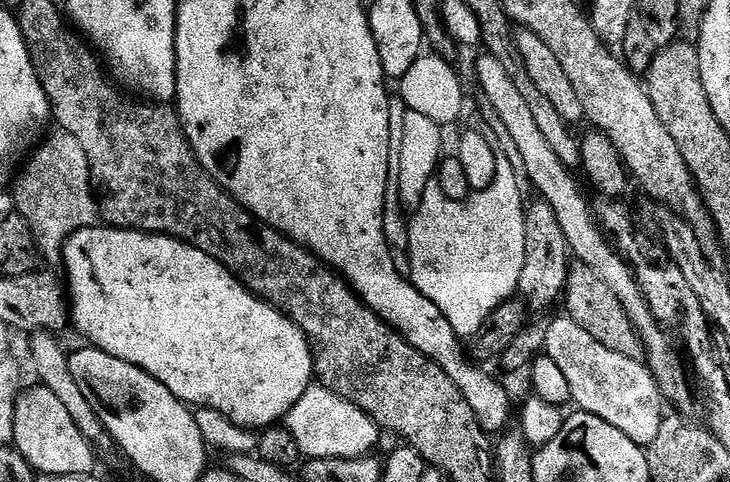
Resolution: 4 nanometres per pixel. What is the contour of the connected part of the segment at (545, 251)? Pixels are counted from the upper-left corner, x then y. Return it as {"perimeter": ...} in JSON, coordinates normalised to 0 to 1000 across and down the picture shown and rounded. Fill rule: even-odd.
{"perimeter":[[[744,419],[725,421],[718,434],[718,467],[721,469],[721,544],[715,552],[715,577],[710,600],[711,620],[730,649],[744,649],[753,631],[768,616],[773,587],[778,579],[781,552],[781,517],[775,502],[775,485],[770,485],[759,436]]]}

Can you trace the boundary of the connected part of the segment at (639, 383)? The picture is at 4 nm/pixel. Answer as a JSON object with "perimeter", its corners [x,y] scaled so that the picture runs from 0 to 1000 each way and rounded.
{"perimeter":[[[777,660],[758,662],[744,728],[770,768],[781,799],[782,836],[796,855],[807,855],[825,876],[836,876],[841,892],[852,892],[858,909],[886,925],[901,909],[912,861],[912,832],[886,753],[858,743],[841,726],[830,726],[810,693],[803,693],[792,668]]]}

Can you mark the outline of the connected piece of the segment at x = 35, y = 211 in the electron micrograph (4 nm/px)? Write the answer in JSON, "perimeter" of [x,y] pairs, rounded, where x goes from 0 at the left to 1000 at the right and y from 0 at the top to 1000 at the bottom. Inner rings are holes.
{"perimeter":[[[77,270],[68,282],[37,326],[14,396],[21,446],[41,469],[59,546],[62,539],[66,548],[81,550],[88,535],[88,504],[107,477],[133,463],[134,407],[129,396],[126,355],[118,311],[112,311],[112,295],[107,295],[101,278],[86,270]]]}

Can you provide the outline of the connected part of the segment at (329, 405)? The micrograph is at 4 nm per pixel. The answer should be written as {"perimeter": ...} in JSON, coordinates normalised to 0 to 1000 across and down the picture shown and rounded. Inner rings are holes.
{"perimeter":[[[423,801],[392,865],[395,898],[408,917],[412,940],[429,954],[451,946],[501,946],[523,907],[522,890],[501,857],[468,824],[437,801]]]}

